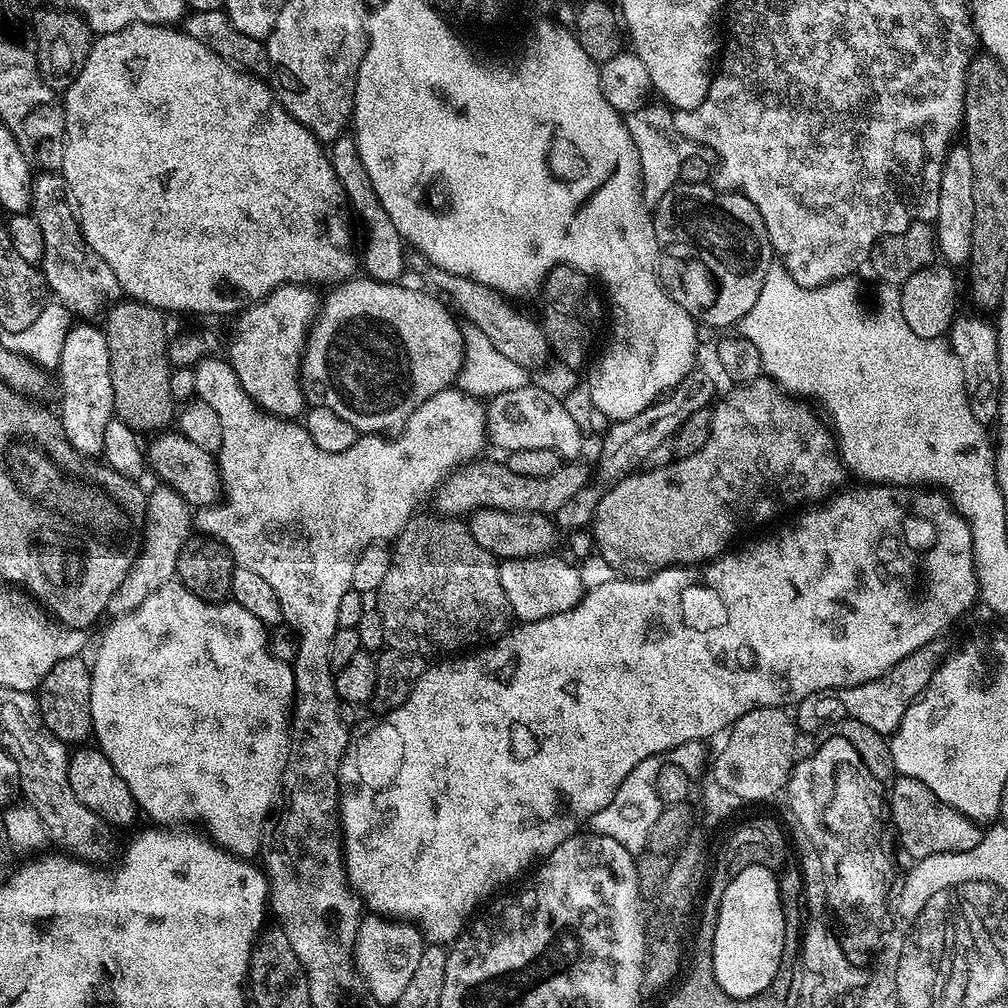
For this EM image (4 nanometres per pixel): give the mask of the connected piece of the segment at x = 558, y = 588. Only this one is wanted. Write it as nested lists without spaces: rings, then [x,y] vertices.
[[[556,554],[500,560],[499,565],[502,591],[506,593],[506,602],[510,602],[510,610],[517,621],[529,624],[562,614],[578,606],[586,595],[579,567],[568,560],[559,560]]]

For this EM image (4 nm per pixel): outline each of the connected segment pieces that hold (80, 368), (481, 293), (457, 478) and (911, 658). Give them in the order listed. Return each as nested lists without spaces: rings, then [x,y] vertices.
[[[76,322],[68,329],[66,343],[62,345],[62,358],[58,375],[60,375],[60,412],[58,419],[64,431],[64,437],[70,446],[81,457],[99,457],[104,450],[104,434],[108,421],[113,419],[116,407],[114,406],[114,386],[110,386],[110,356],[106,346],[103,327],[96,328],[92,322]]]
[[[416,254],[409,259],[409,267],[428,284],[431,289],[444,293],[450,292],[451,303],[464,314],[463,319],[470,324],[476,324],[482,334],[490,340],[494,348],[506,358],[513,359],[518,366],[522,366],[529,372],[535,372],[542,367],[546,360],[551,357],[551,348],[545,337],[543,327],[532,317],[524,316],[516,309],[512,308],[509,301],[500,292],[494,291],[492,287],[474,282],[467,276],[450,274],[436,264],[431,264],[423,256]]]
[[[473,462],[456,469],[444,483],[436,489],[435,511],[445,518],[464,518],[480,508],[493,508],[503,512],[522,512],[525,514],[554,514],[578,490],[587,488],[590,483],[590,472],[580,462],[564,462],[554,474],[546,474],[546,478],[522,478],[522,474],[514,474],[507,463],[480,464]]]
[[[933,642],[924,648],[919,648],[894,665],[889,672],[884,672],[878,678],[855,684],[849,688],[831,688],[828,692],[818,692],[815,696],[807,696],[799,701],[794,709],[794,721],[801,733],[812,732],[823,720],[839,722],[843,719],[857,720],[870,730],[878,730],[885,734],[895,732],[902,722],[906,710],[926,690],[930,678],[942,659],[941,645]]]

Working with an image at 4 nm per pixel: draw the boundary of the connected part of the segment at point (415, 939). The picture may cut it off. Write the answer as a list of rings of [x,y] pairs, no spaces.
[[[378,914],[365,915],[353,948],[353,964],[370,988],[373,998],[384,1006],[399,1003],[424,949],[423,933],[415,925],[400,923]]]

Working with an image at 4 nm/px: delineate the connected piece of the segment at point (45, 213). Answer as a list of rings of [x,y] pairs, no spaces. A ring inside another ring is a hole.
[[[40,172],[33,179],[30,214],[38,222],[38,230],[42,230],[42,271],[47,291],[51,295],[53,292],[56,295],[53,297],[73,317],[103,317],[121,299],[122,289],[118,278],[114,278],[114,270],[106,266],[104,259],[88,245],[80,233],[80,222],[68,190],[64,187],[63,175]]]

